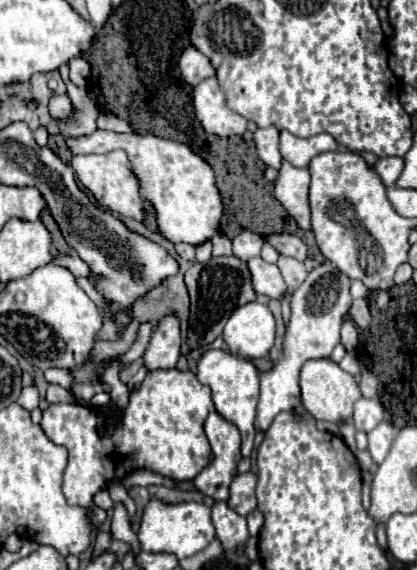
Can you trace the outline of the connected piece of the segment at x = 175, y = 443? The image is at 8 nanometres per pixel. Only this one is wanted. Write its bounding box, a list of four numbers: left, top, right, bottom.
[40,370,214,528]

